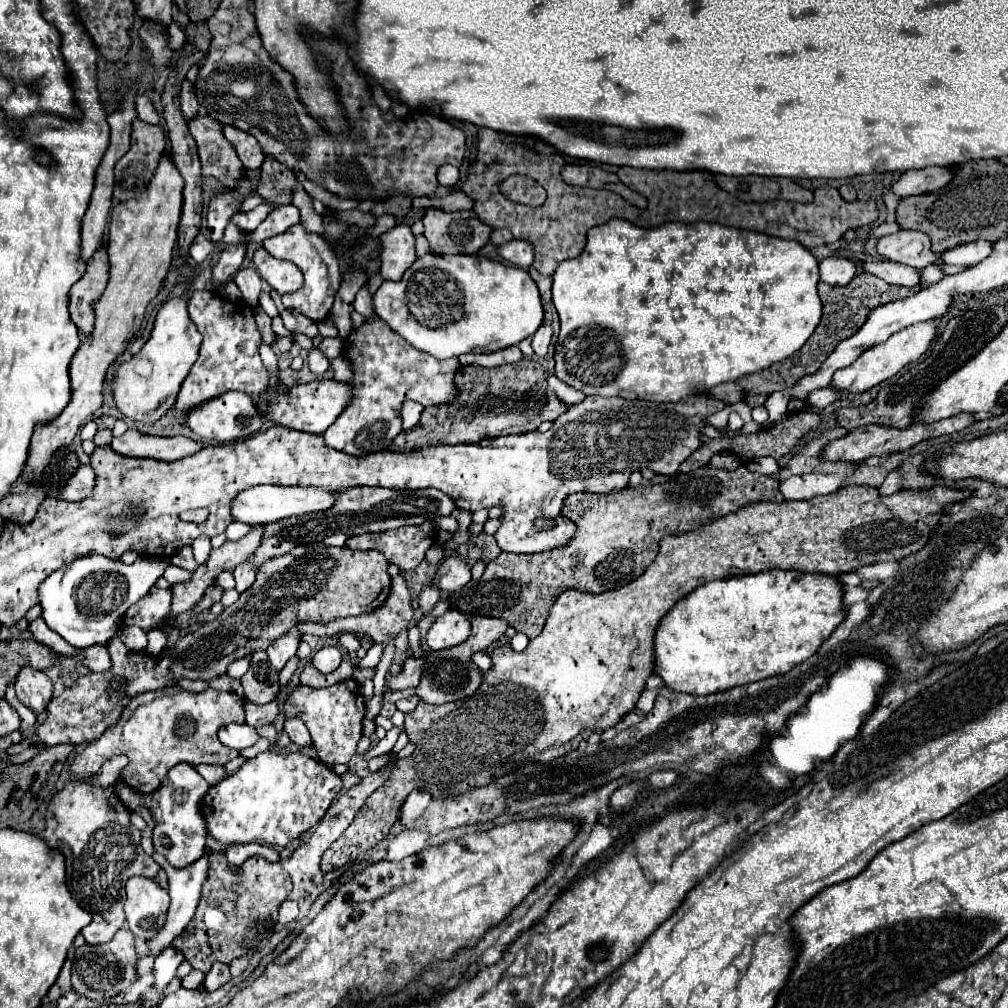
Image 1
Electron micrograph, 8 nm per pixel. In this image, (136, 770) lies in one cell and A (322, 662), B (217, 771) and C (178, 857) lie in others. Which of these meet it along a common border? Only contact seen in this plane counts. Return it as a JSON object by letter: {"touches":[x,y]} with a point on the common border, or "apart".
{"A":"apart","B":{"touches":[210,763]},"C":{"touches":[160,781]}}

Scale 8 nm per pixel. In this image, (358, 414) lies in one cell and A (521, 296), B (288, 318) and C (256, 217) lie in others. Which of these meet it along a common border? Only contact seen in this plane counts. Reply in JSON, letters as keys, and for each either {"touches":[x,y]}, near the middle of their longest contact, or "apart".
{"A":{"touches":[412,344]},"B":"apart","C":"apart"}

